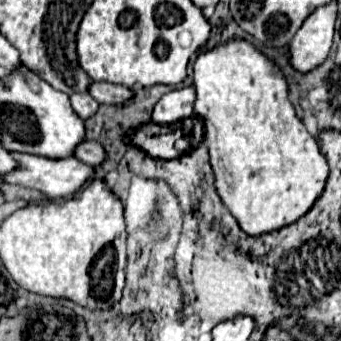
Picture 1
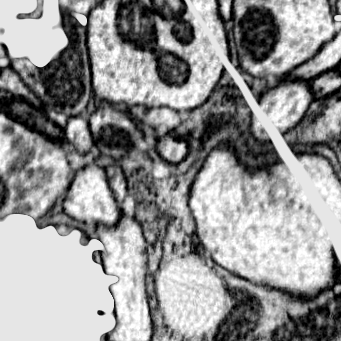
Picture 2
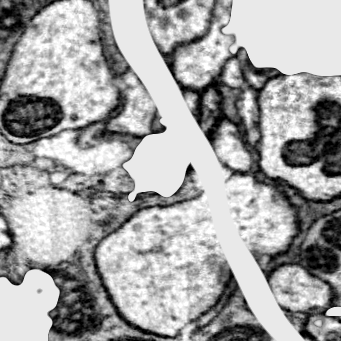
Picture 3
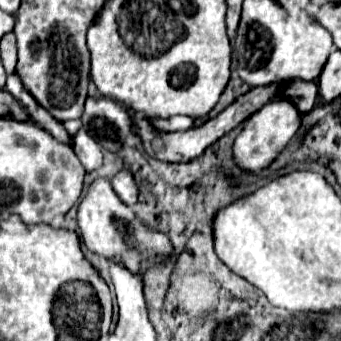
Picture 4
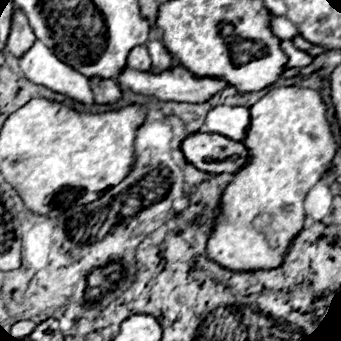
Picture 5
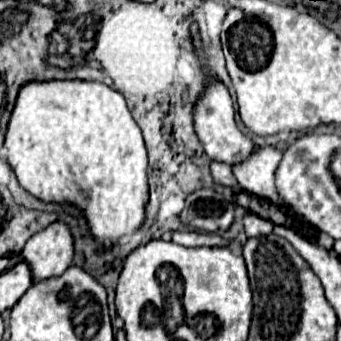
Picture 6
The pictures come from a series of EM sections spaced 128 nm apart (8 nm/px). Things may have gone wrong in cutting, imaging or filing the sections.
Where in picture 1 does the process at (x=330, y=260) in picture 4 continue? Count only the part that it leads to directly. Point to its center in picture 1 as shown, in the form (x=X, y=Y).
(x=268, y=169)

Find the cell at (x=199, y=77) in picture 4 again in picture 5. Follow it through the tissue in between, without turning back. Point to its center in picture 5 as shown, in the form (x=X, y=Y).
(x=214, y=33)

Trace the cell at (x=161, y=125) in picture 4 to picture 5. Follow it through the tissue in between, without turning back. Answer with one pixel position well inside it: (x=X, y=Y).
(x=162, y=60)

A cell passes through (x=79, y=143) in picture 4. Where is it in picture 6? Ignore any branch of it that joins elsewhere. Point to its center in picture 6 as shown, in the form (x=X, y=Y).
(x=255, y=226)

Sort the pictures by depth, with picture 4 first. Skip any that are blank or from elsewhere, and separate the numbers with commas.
4, 2, 6, 3, 1, 5

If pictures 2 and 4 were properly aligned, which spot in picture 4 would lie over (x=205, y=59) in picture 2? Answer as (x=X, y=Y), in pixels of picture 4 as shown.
(x=206, y=58)

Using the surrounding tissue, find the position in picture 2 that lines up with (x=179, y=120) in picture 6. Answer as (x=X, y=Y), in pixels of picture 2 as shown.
(x=157, y=225)

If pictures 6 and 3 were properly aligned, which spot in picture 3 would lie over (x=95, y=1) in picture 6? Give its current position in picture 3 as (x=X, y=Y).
(x=5, y=265)

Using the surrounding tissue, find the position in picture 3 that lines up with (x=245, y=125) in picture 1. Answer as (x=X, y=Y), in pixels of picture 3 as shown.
(x=213, y=245)

